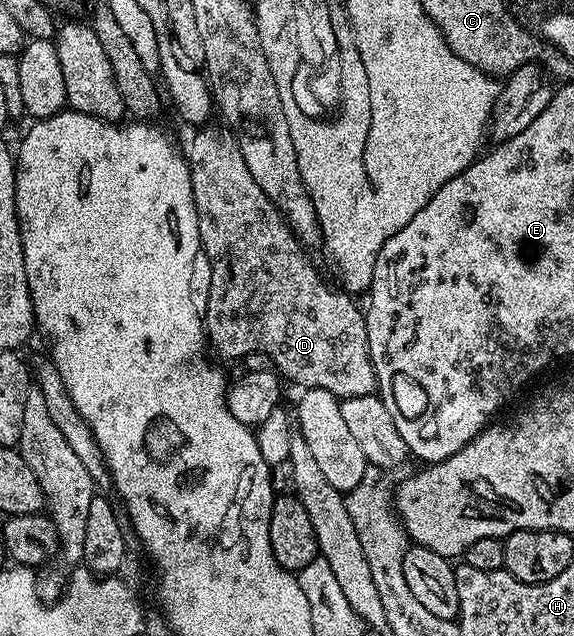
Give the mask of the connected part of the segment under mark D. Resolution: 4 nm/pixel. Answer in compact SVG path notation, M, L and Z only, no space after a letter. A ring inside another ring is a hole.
M206 128L199 129L195 134L198 135L190 142L188 165L190 168L190 183L194 193L194 207L198 217L198 235L202 241L200 250L204 255L204 262L206 258L207 264L210 265L210 291L206 294L206 306L204 302L204 329L212 346L214 342L215 348L224 357L238 358L238 360L245 359L246 355L252 353L253 350L263 350L274 361L277 373L283 379L286 377L288 381L295 382L298 388L327 390L335 394L340 400L375 393L379 389L380 383L370 359L368 336L366 335L366 316L360 306L354 303L357 301L349 293L343 292L341 289L338 289L339 291L330 290L329 284L322 279L321 272L314 267L313 260L306 255L309 253L304 249L302 243L298 241L298 237L290 231L290 226L285 218L274 207L270 197L260 188L260 184L256 184L256 180L252 180L252 172L248 172L248 164L244 164L244 156L233 137L226 132L210 135Z

